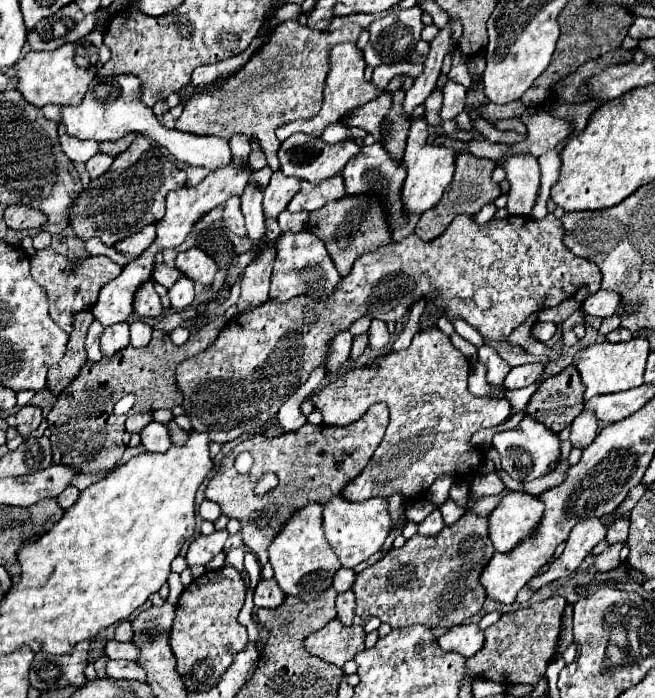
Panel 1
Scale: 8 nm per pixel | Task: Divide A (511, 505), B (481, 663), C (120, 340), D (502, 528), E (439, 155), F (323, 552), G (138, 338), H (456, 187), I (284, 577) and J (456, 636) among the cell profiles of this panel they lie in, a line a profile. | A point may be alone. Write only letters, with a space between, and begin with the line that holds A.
A D
B
C
E
F I
G
H
J

